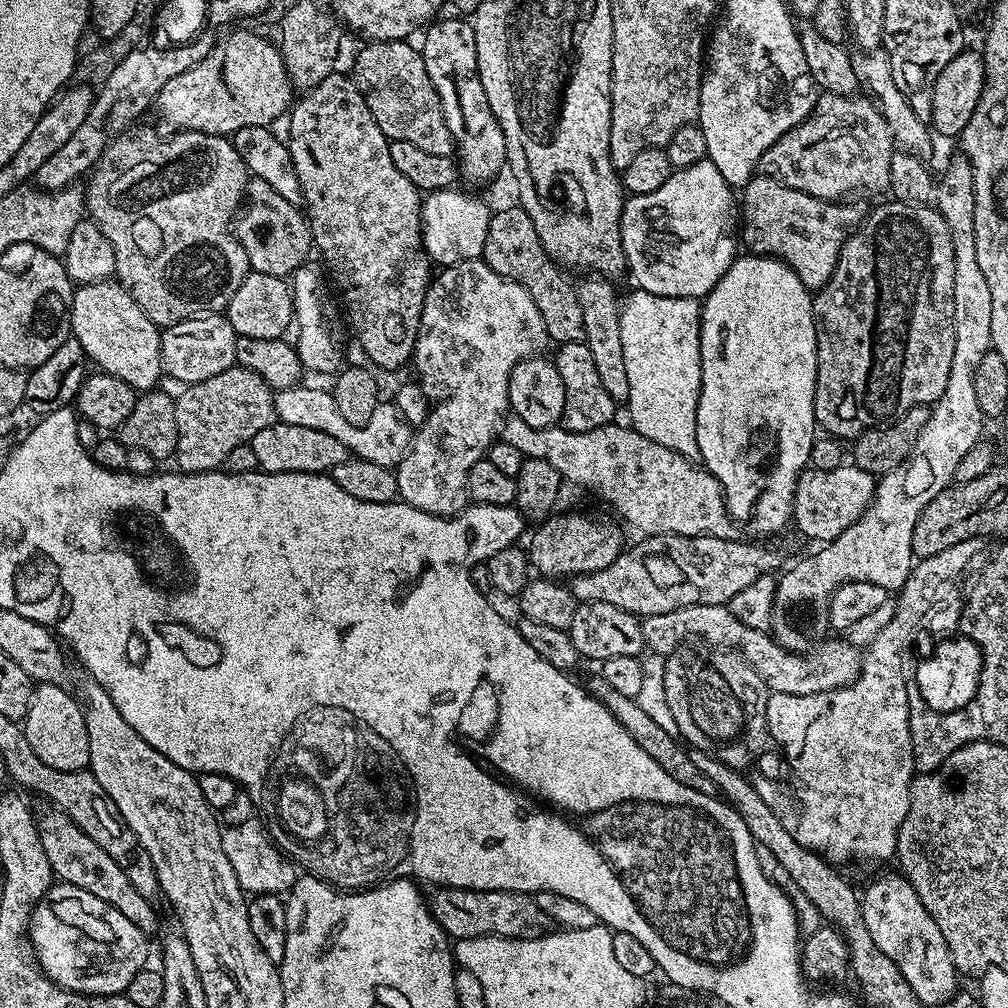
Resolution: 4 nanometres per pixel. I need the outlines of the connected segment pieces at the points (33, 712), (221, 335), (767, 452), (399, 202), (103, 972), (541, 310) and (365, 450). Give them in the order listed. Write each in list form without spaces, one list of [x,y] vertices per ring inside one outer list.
[[[37,683],[33,687],[22,727],[26,734],[26,742],[30,742],[30,750],[34,750],[34,754],[38,754],[38,758],[46,762],[46,766],[54,766],[54,770],[59,772],[83,772],[88,768],[90,762],[90,742],[86,738],[86,718],[81,701],[73,693],[72,697],[64,687],[63,683]]]
[[[201,314],[171,324],[160,333],[160,362],[163,371],[181,380],[184,386],[214,378],[214,374],[222,374],[222,370],[236,364],[236,338],[236,332],[224,314]]]
[[[740,254],[733,260],[732,265],[726,270],[726,274],[722,274],[722,278],[703,297],[700,305],[700,397],[698,398],[698,416],[696,418],[696,433],[698,434],[698,457],[699,463],[708,469],[708,473],[720,484],[720,489],[724,491],[724,505],[728,507],[728,514],[732,517],[737,525],[745,524],[752,532],[764,536],[767,532],[776,532],[784,523],[792,520],[792,503],[794,502],[794,490],[796,482],[801,472],[809,467],[811,458],[811,446],[818,436],[818,425],[816,423],[816,415],[814,414],[814,394],[816,393],[816,319],[812,316],[812,296],[810,289],[804,285],[798,278],[798,274],[794,270],[790,270],[790,266],[786,266],[782,261],[774,256],[758,256],[755,254]]]
[[[333,74],[305,91],[291,105],[287,120],[286,143],[294,170],[298,170],[298,182],[304,195],[303,207],[312,229],[312,243],[315,251],[320,251],[321,258],[328,263],[327,271],[330,276],[332,271],[334,284],[336,279],[335,287],[347,323],[351,331],[352,328],[356,331],[365,354],[376,368],[403,369],[403,364],[412,360],[412,347],[420,332],[422,306],[430,283],[430,261],[424,255],[420,239],[422,193],[410,178],[398,171],[398,166],[394,166],[389,139],[382,134],[378,122],[374,122],[374,114],[370,114],[370,106],[366,106],[351,75]]]
[[[53,883],[38,901],[32,912],[30,939],[40,969],[58,986],[71,992],[81,992],[84,996],[118,996],[127,993],[134,974],[138,974],[149,963],[149,937],[143,930],[134,926],[126,914],[102,902],[102,898],[94,898],[94,894],[73,884]]]
[[[513,206],[492,212],[482,259],[494,274],[502,274],[508,280],[518,282],[526,294],[534,298],[534,306],[538,306],[538,314],[542,314],[542,322],[546,322],[549,341],[576,345],[583,341],[582,306],[578,306],[573,281],[568,281],[556,261],[548,257],[538,238],[538,230],[534,230],[534,222],[530,222],[530,214],[526,214],[524,208]]]
[[[281,388],[275,393],[276,418],[281,424],[290,426],[310,426],[314,430],[322,430],[322,434],[330,434],[330,438],[338,438],[348,447],[353,457],[369,460],[383,468],[395,469],[404,453],[408,451],[414,435],[410,424],[403,418],[397,405],[392,402],[381,402],[376,405],[370,422],[351,424],[342,418],[342,410],[334,402],[331,391],[325,388]]]

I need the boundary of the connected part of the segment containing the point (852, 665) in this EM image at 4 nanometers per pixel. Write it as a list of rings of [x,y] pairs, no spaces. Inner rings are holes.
[[[695,604],[667,611],[666,614],[647,616],[641,621],[645,647],[653,654],[667,656],[676,652],[684,638],[702,638],[709,647],[733,650],[744,656],[771,693],[805,696],[844,688],[856,680],[861,670],[863,653],[843,638],[825,638],[805,653],[792,653],[777,644],[769,631],[750,628],[732,614],[729,605]]]

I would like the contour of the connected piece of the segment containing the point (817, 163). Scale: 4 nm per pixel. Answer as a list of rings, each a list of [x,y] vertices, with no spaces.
[[[820,92],[807,118],[782,134],[782,138],[778,138],[778,142],[774,142],[774,146],[770,146],[770,150],[762,154],[762,158],[756,163],[756,172],[777,180],[787,188],[802,190],[802,194],[840,202],[851,197],[848,195],[859,188],[869,188],[872,192],[885,191],[890,182],[890,158],[893,151],[894,141],[890,126],[886,126],[886,118],[882,118],[882,114],[867,95],[843,96]]]

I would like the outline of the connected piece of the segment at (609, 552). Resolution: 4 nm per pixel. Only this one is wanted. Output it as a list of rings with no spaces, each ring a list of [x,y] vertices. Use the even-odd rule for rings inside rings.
[[[553,514],[526,544],[529,565],[544,578],[573,578],[610,566],[626,547],[625,529],[615,519],[595,520],[592,516],[560,516]],[[620,528],[621,529],[620,529]],[[566,576],[566,577],[564,577]]]

